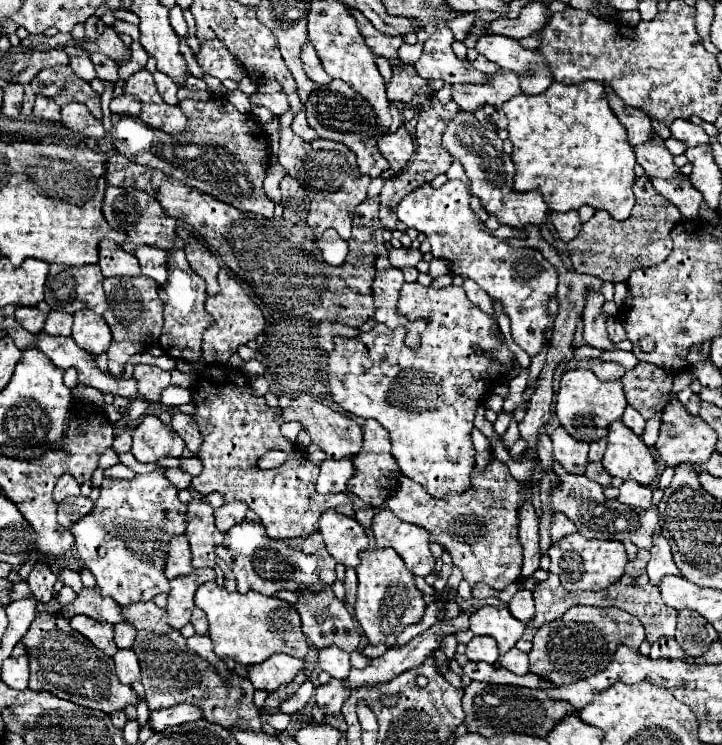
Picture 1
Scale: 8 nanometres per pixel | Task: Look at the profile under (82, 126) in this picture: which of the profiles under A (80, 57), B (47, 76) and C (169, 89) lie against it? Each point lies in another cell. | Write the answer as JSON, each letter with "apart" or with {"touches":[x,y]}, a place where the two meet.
{"A":"apart","B":{"touches":[85,105]},"C":"apart"}

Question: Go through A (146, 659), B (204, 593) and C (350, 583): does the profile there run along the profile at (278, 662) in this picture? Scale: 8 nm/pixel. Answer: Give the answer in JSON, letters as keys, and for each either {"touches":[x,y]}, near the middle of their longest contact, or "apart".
{"A":{"touches":[251,683]},"B":{"touches":[276,653]},"C":"apart"}

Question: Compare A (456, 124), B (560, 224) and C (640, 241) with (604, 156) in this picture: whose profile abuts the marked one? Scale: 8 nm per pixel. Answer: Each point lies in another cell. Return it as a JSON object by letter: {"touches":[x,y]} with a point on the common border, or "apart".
{"A":{"touches":[529,190]},"B":{"touches":[564,212]},"C":{"touches":[631,210]}}

